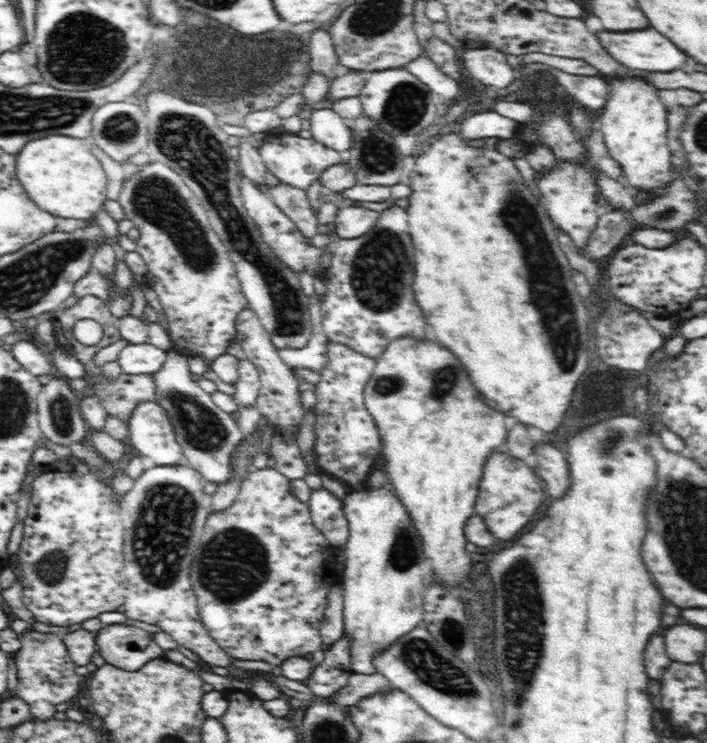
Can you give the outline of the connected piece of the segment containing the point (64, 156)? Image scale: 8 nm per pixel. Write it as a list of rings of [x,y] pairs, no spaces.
[[[64,135],[38,137],[15,156],[15,175],[27,196],[56,218],[92,221],[107,200],[106,173],[84,140]]]

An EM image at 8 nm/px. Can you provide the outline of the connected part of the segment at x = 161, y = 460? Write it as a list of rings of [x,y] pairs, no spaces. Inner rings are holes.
[[[158,402],[141,403],[130,416],[129,440],[131,448],[154,460],[158,467],[186,464],[181,444],[177,441],[169,413]]]

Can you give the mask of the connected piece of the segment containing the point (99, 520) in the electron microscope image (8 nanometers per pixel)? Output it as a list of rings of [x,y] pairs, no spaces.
[[[70,456],[67,460],[56,459],[48,466],[42,467],[40,472],[37,472],[27,481],[27,485],[32,492],[30,502],[27,506],[27,516],[23,520],[24,531],[22,542],[17,551],[17,556],[21,562],[21,584],[23,586],[22,600],[26,604],[26,608],[36,616],[38,622],[44,622],[50,626],[72,626],[72,624],[82,623],[88,618],[96,618],[102,612],[114,612],[118,606],[124,604],[124,586],[126,579],[122,573],[124,568],[123,554],[123,523],[118,505],[111,499],[110,484],[103,482],[98,474],[94,473],[86,462],[77,456]]]

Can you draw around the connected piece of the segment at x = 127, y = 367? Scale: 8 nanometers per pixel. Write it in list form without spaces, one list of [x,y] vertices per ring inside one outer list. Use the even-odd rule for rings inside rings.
[[[129,344],[117,356],[124,374],[156,374],[164,364],[167,351],[150,344]]]

